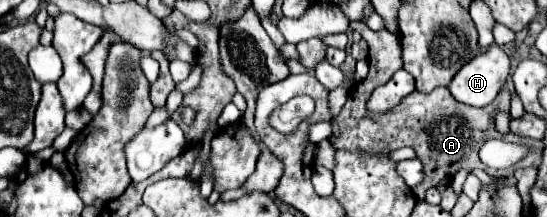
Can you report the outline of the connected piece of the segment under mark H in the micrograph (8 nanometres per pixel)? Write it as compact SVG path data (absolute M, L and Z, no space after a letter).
M490 45L484 53L476 55L470 63L466 63L454 75L448 89L450 89L452 97L458 99L460 103L466 103L466 105L472 105L472 107L486 107L488 103L494 101L494 97L498 95L498 91L506 83L508 73L510 73L510 57L498 45Z

